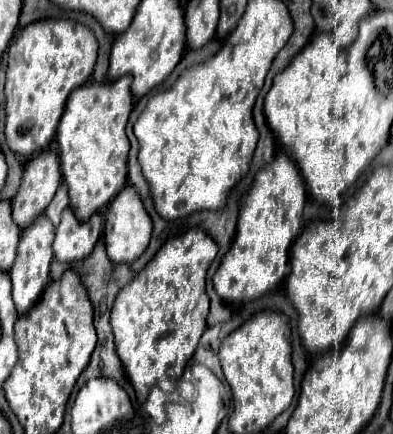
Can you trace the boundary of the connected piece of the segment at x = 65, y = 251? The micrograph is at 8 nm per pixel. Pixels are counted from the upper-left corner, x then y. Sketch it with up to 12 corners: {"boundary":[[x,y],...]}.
{"boundary":[[65,209],[53,239],[59,263],[85,259],[99,241],[101,215],[87,223]]}

